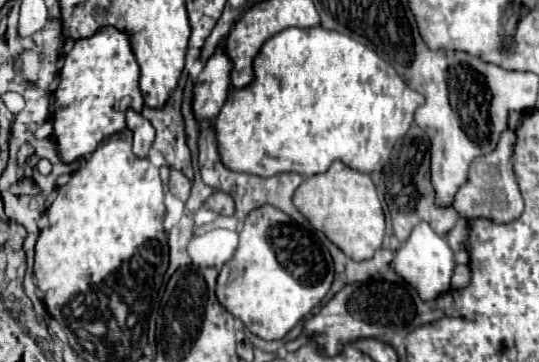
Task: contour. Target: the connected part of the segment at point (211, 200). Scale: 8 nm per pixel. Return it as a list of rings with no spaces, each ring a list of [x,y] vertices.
[[[215,191],[211,197],[207,197],[205,207],[211,209],[213,213],[217,213],[217,215],[233,215],[235,213],[233,199],[223,191]]]

